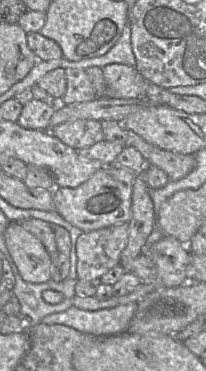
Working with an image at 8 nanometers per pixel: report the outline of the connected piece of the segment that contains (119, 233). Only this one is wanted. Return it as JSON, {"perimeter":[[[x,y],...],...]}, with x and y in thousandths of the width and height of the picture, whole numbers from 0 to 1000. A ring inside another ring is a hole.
{"perimeter":[[[621,601],[403,625],[369,652],[374,749],[398,757],[481,752],[583,709],[626,628]]]}

